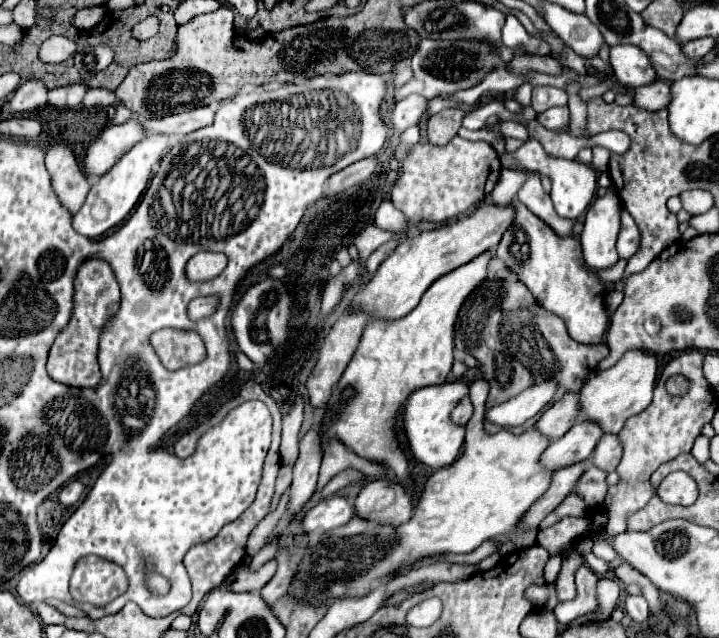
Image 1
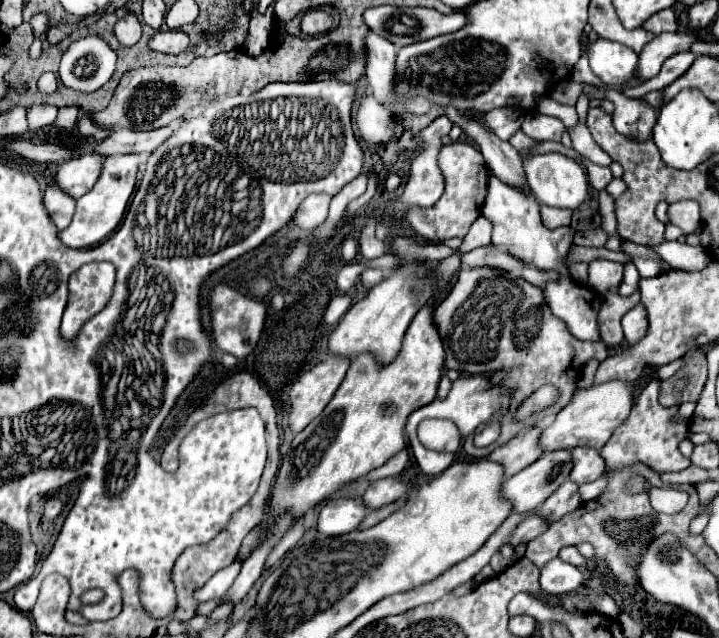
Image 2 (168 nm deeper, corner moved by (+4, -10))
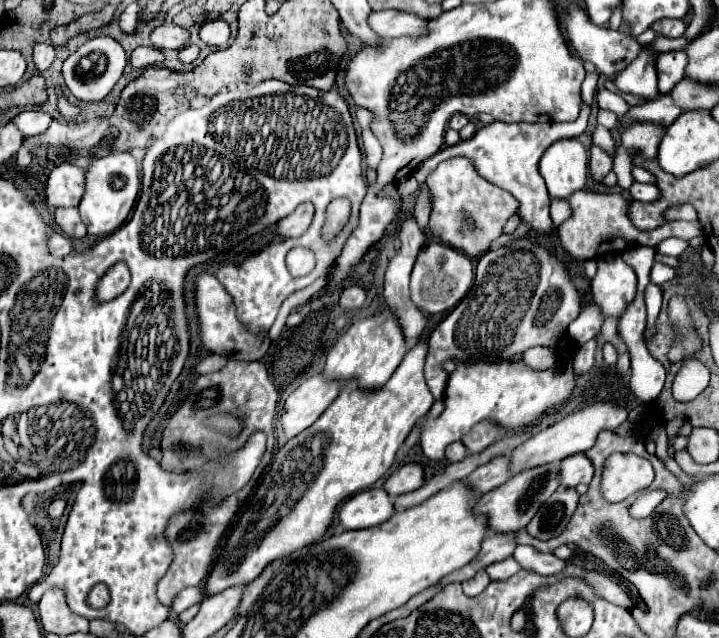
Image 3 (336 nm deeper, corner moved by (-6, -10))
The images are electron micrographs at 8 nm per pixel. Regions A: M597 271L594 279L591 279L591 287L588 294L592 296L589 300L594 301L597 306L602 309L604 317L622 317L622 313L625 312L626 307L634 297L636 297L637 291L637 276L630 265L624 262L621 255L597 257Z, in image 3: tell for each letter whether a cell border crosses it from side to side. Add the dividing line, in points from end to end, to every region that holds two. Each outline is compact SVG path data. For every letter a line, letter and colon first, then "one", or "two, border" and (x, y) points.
A: one

